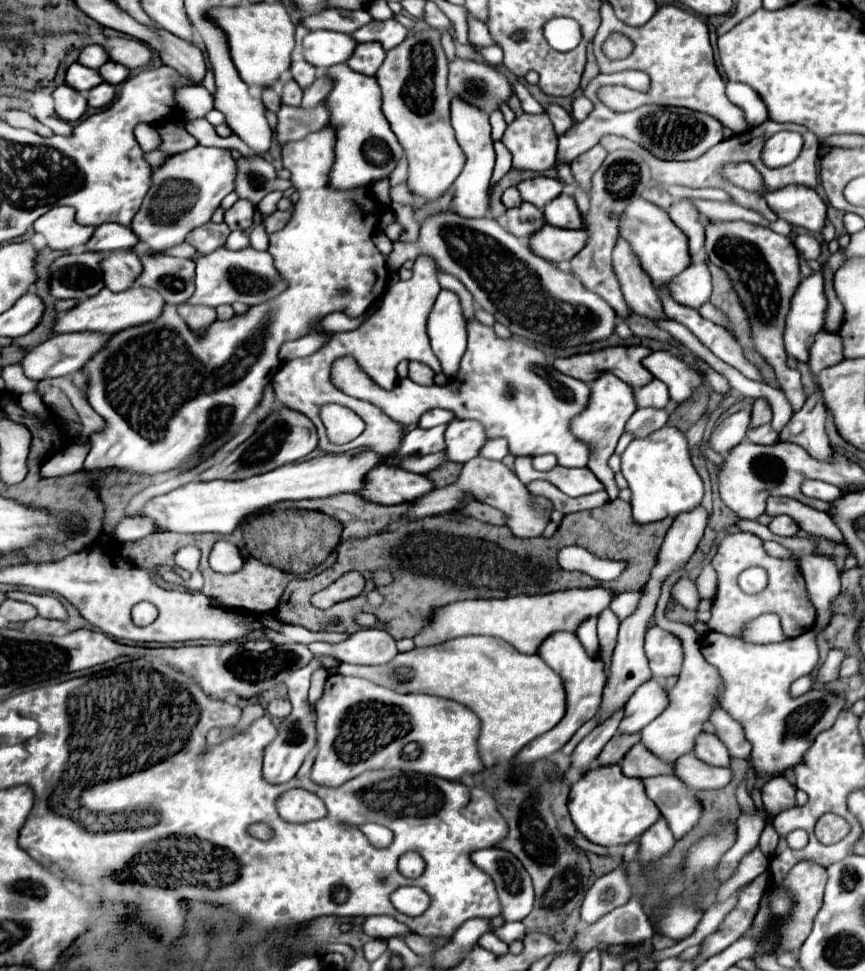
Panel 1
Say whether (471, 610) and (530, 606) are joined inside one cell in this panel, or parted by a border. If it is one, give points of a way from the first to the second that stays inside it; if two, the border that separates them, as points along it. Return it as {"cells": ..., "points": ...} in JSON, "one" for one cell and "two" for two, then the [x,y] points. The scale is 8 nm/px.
{"cells":"one","points":[[501,612]]}

